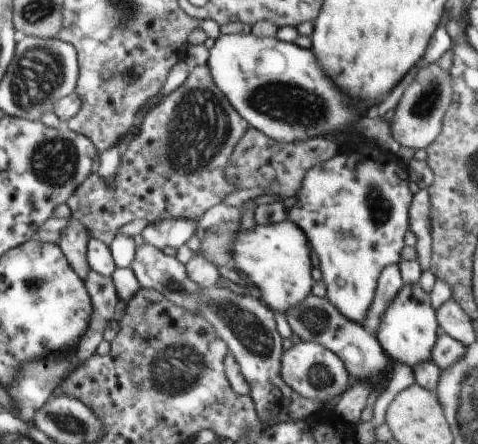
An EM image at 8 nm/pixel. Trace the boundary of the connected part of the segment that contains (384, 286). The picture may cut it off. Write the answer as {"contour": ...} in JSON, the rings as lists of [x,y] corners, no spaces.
{"contour":[[[396,264],[384,266],[377,279],[377,286],[374,297],[368,311],[362,320],[361,326],[371,334],[379,330],[379,323],[389,303],[394,301],[398,292],[402,289],[403,283]]]}

